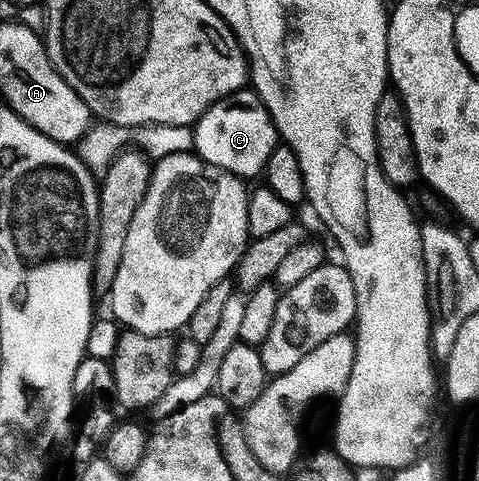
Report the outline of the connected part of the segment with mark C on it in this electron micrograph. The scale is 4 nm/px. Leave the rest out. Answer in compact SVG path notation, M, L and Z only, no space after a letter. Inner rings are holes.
M247 88L217 102L202 115L194 128L195 153L207 166L227 171L243 180L258 179L280 144L278 129L267 108L253 89Z

